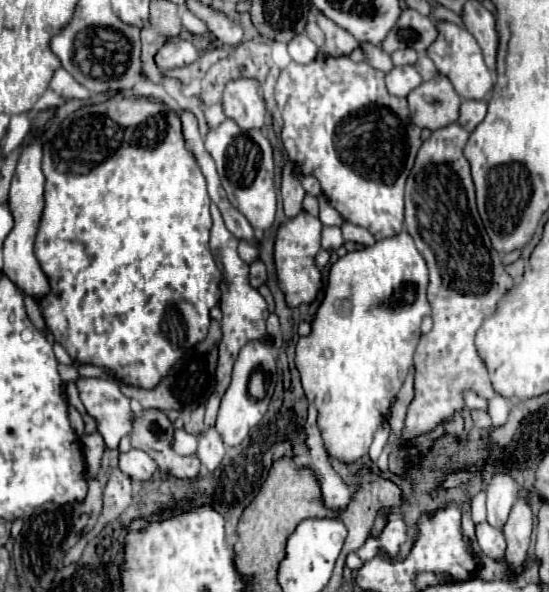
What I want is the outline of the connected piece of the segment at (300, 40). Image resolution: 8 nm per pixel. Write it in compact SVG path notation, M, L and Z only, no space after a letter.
M304 34L304 36L296 36L296 40L292 40L288 44L288 52L290 52L290 56L292 56L294 62L298 62L298 64L310 64L318 56L318 46Z

